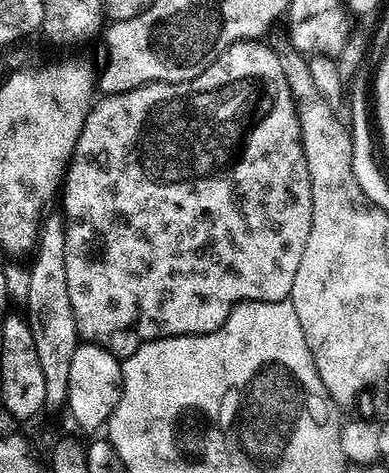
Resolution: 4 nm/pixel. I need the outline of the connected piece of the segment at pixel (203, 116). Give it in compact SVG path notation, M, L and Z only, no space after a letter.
M258 39L235 41L199 77L193 77L190 81L153 81L136 87L132 91L99 96L90 106L90 113L86 117L84 127L80 131L80 139L74 148L74 156L70 158L70 164L66 166L66 176L60 190L60 202L62 201L62 209L66 212L66 217L64 216L66 226L64 267L68 275L68 299L72 299L72 311L78 328L78 336L83 342L104 347L112 356L125 359L134 354L145 341L159 341L162 337L194 337L197 333L216 331L228 319L230 310L241 301L285 301L289 298L292 283L296 280L296 270L299 269L300 259L304 256L304 247L308 244L308 235L312 231L312 187L308 175L308 163L304 159L298 111L294 106L292 91L288 87L288 79L284 79L284 67L280 67L277 52L262 44L266 43Z

